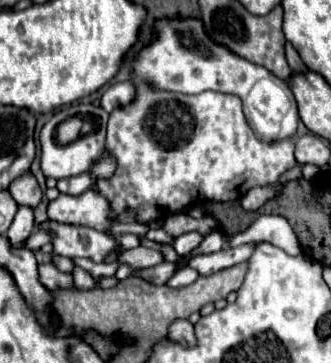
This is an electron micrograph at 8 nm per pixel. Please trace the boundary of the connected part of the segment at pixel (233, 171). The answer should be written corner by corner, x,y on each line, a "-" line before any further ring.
139,82
135,84
135,98
125,106
125,108
115,108
109,114
109,126
107,126
107,152
115,158
115,172
109,178
97,178
95,180
95,190
105,196
105,200
109,200
109,208
111,208
111,218
117,218
125,208
135,212
135,222
139,224
149,224
155,220
165,220
167,216
179,214
179,212
187,212
191,206
199,204
199,202
207,202
207,200
215,200
215,202
229,202
229,200
239,200
249,188
257,188
257,186
269,186
269,184
277,184
281,174
301,166
295,156
293,156
295,144
293,138
287,140
279,140
275,144
267,144
263,140
259,140
253,130
249,128
243,110
241,110
241,98
235,94
225,94
225,92
201,92
195,96
187,96
187,94
179,94
179,92
165,92
165,90
155,90
151,84
147,82

